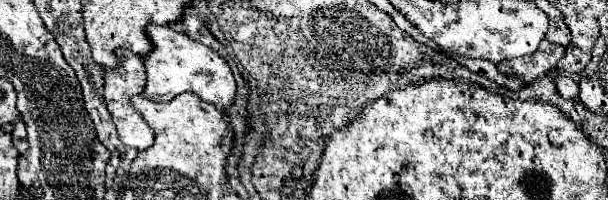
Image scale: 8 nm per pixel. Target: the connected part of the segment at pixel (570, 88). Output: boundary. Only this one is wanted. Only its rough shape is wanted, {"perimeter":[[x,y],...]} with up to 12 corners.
{"perimeter":[[560,76],[558,92],[562,98],[581,102],[579,84]]}

